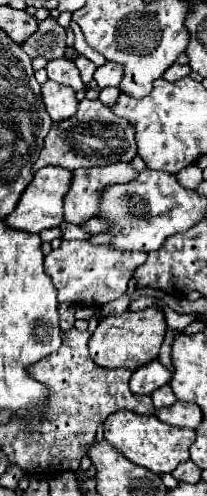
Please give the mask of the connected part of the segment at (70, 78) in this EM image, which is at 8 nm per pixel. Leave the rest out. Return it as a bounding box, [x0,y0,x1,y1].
[46,57,84,91]

